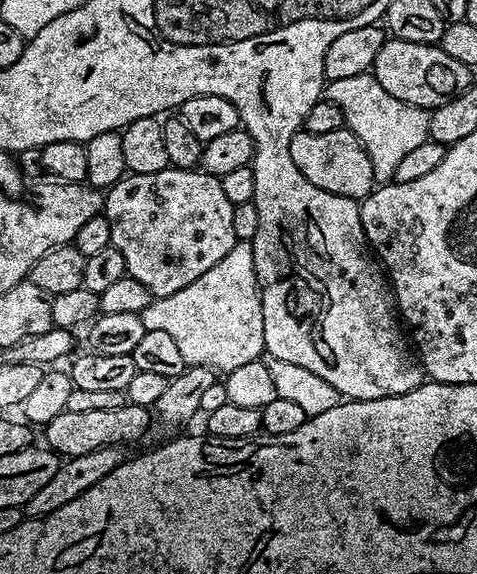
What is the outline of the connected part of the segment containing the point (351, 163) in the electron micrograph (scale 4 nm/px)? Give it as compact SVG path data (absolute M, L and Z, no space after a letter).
M302 129L293 136L293 140L289 144L289 152L293 156L293 164L297 164L301 176L305 176L305 180L309 180L309 184L317 184L317 188L325 188L325 192L362 200L376 189L373 164L369 160L367 149L359 143L355 133L349 129L325 132L321 136Z

